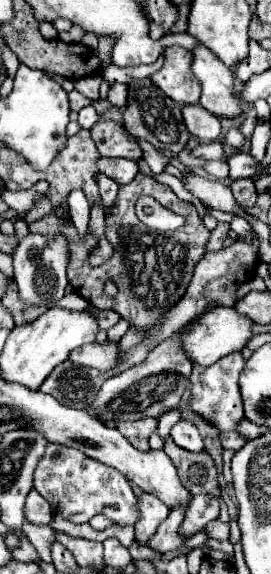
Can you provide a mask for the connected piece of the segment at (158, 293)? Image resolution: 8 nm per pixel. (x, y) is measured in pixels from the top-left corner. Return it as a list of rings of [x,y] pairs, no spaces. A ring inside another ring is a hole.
[[[138,173],[134,181],[120,185],[118,205],[112,205],[106,209],[106,233],[104,235],[114,245],[114,255],[104,265],[92,267],[88,263],[88,253],[98,243],[98,239],[90,229],[86,237],[80,237],[72,219],[66,217],[66,211],[68,207],[62,207],[62,209],[58,207],[54,215],[48,215],[44,219],[30,223],[28,229],[32,233],[34,231],[44,233],[46,237],[52,237],[52,233],[64,233],[70,243],[68,281],[72,289],[80,297],[96,305],[98,309],[114,309],[116,313],[120,313],[122,319],[130,321],[130,325],[136,329],[148,329],[148,325],[152,325],[152,321],[156,321],[156,317],[164,313],[168,305],[176,305],[176,301],[184,295],[184,289],[188,287],[188,281],[192,279],[192,269],[196,261],[200,261],[200,257],[204,255],[208,239],[210,239],[210,231],[204,227],[202,219],[198,217],[198,209],[192,203],[180,201],[168,185],[158,183],[154,177],[142,175],[142,173]],[[140,195],[152,195],[162,207],[174,209],[174,213],[184,215],[186,223],[180,229],[168,231],[168,233],[146,227],[144,223],[140,223],[134,211],[134,203]],[[108,277],[112,277],[118,285],[116,301],[108,301],[108,297],[100,293],[100,285],[104,285]]]

